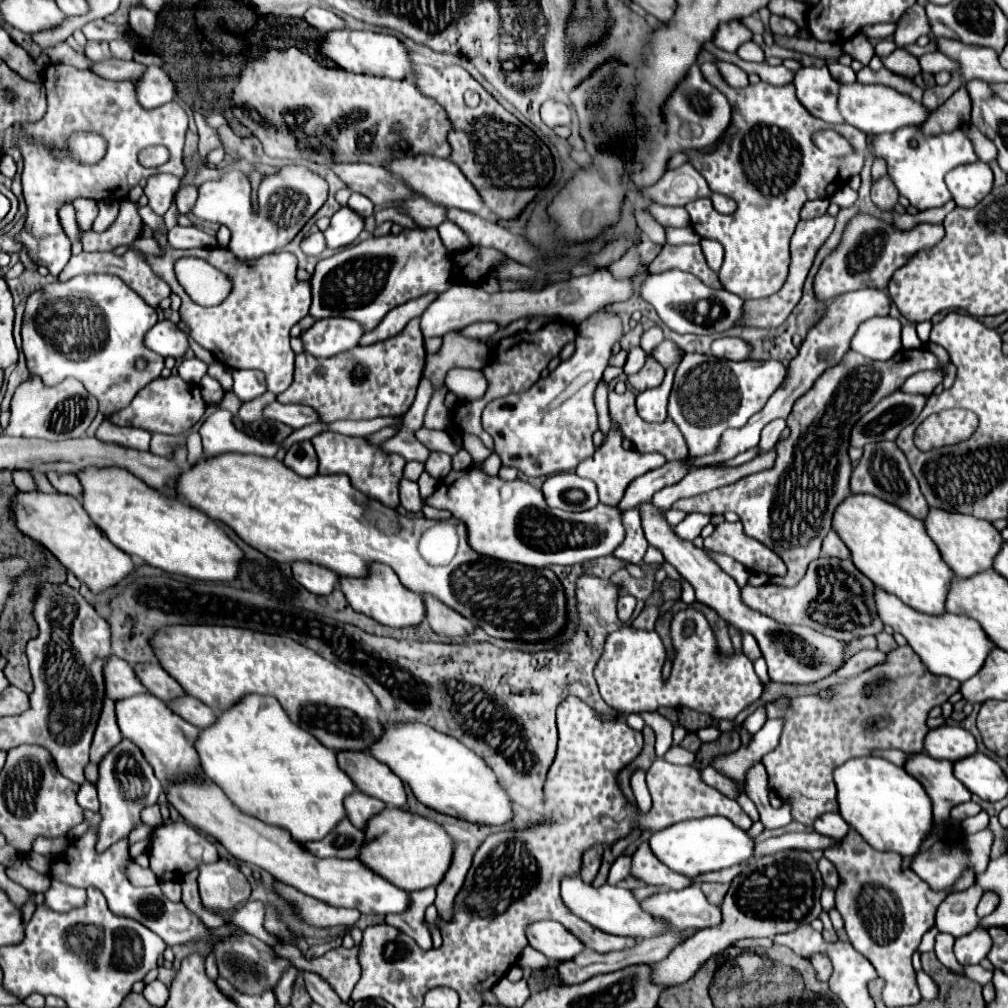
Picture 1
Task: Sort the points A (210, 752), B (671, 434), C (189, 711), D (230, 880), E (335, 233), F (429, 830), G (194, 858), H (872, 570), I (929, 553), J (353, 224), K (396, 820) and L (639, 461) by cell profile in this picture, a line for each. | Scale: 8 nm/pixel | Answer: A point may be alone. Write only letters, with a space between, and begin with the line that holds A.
A
B
C
D
E J
F K
G
H I
L

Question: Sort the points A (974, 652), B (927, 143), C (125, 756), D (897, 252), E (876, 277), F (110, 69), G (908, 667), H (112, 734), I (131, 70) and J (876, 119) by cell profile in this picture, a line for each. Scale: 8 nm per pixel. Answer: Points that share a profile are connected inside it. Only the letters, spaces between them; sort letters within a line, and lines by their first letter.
A
B
C
D E
F I
G
H
J

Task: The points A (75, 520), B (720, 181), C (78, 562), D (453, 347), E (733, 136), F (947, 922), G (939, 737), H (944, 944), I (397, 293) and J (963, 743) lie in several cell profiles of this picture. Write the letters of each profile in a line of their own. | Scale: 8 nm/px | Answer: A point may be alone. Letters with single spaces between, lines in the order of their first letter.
A C
B E
D
F
G J
H
I

